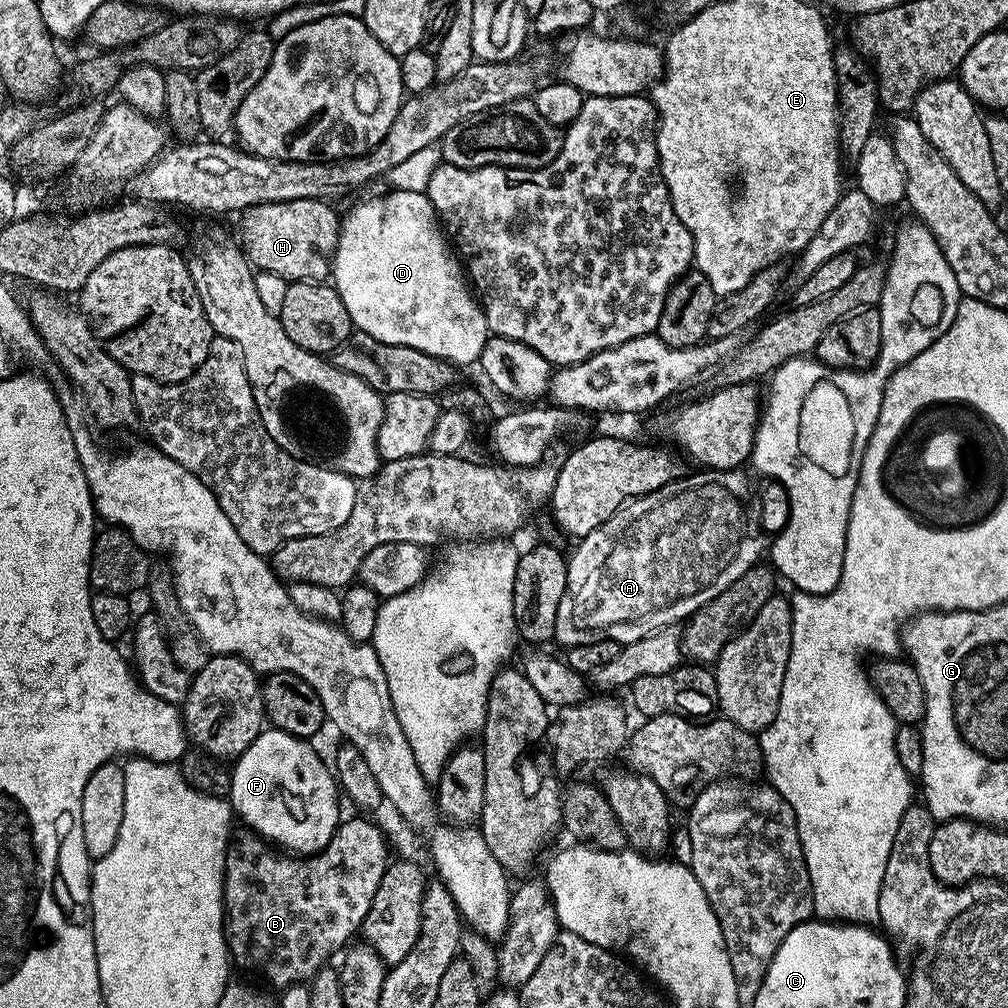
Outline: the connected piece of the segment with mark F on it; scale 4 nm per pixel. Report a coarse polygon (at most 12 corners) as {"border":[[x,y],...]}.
{"border":[[272,726],[231,769],[257,836],[322,851],[342,823],[333,769]]}

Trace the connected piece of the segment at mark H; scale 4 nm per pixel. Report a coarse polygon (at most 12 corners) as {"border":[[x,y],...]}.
{"border":[[323,200],[245,208],[253,269],[324,282],[341,217]]}

